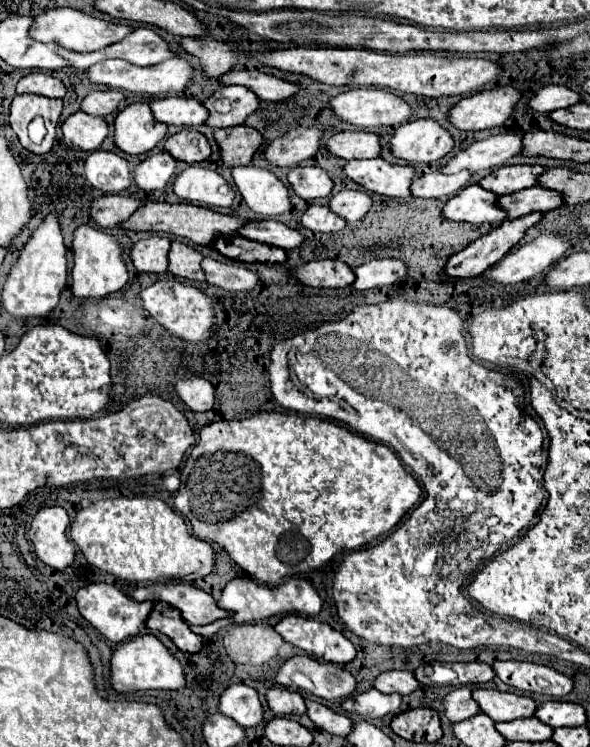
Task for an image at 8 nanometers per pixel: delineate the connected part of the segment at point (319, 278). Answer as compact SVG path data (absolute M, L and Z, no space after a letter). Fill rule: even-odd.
M324 259L310 261L300 267L292 267L292 275L310 287L350 287L354 283L354 271L340 261Z

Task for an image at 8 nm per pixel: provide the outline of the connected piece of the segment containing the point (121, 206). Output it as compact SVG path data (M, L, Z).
M104 195L92 203L92 219L102 227L116 227L132 217L144 203L124 195Z

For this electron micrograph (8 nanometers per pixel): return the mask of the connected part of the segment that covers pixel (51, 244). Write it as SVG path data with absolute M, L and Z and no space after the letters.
M48 213L40 225L32 231L30 239L22 247L16 265L12 267L4 289L2 305L14 317L44 317L50 313L60 297L60 291L66 285L66 247L62 243L58 213Z

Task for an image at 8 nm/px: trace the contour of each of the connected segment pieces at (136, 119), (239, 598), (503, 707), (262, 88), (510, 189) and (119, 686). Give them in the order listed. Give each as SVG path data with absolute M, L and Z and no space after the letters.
M132 103L114 121L114 143L128 155L142 155L166 137L168 125L154 119L148 103Z
M232 579L218 601L222 609L230 613L230 619L218 619L216 623L208 623L202 627L192 627L194 633L202 635L204 639L214 637L222 627L228 627L232 623L252 623L260 619L268 619L272 615L288 615L288 613L300 613L300 615L318 615L322 609L322 599L318 597L316 589L306 581L306 579L288 579L276 587L266 587L266 585L256 585L252 579Z
M474 689L472 697L480 705L482 713L486 713L496 723L500 721L514 721L522 717L534 717L536 701L526 695L516 693L502 693L496 689Z
M242 69L242 71L230 71L222 77L222 83L228 85L244 85L252 89L260 99L264 101L284 101L292 95L296 95L302 87L298 83L284 81L280 77L274 77L270 73L258 71L258 69Z
M512 165L512 167L500 167L492 173L488 173L480 185L484 189L494 191L496 195L508 195L508 193L516 193L520 189L526 187L534 187L538 185L538 177L544 173L546 169L540 165Z
M140 635L124 641L112 653L112 687L116 691L128 689L182 689L186 685L184 669L170 649L154 635Z

